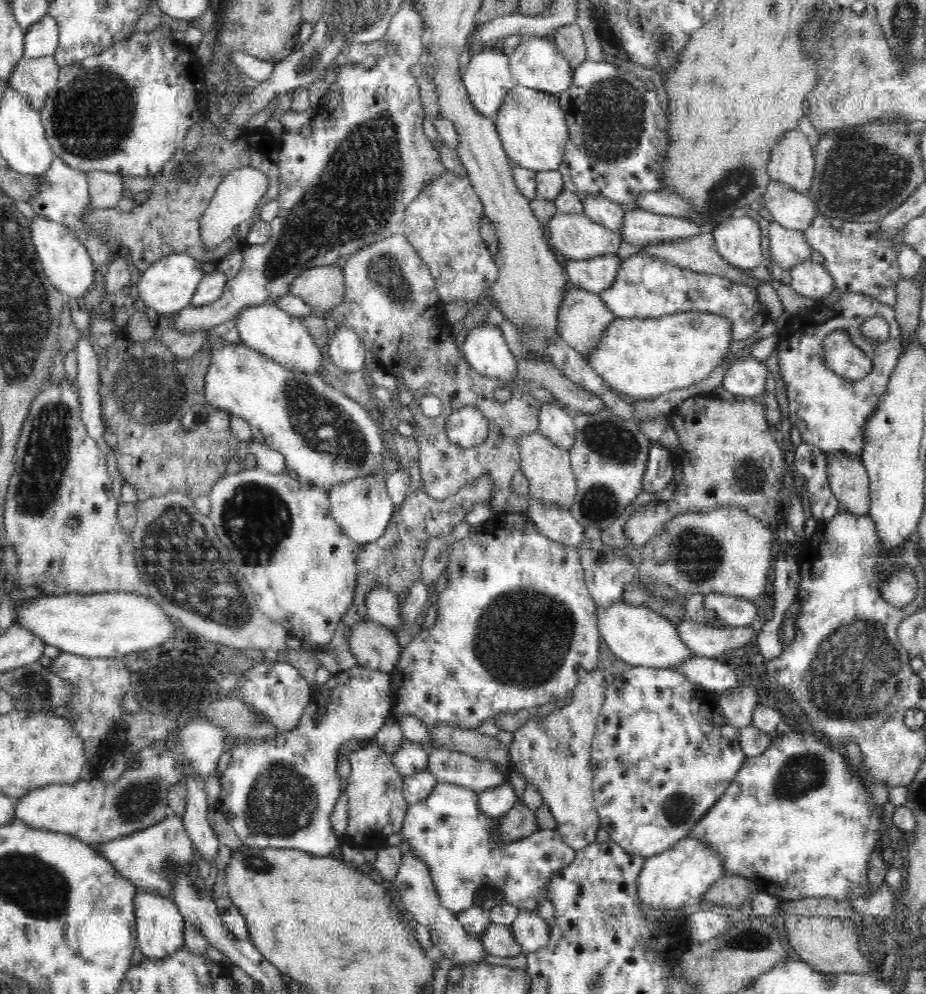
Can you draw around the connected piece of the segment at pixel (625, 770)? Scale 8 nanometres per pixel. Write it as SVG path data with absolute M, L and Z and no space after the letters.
M627 665L620 674L615 676L612 684L607 687L606 698L601 708L600 717L594 738L592 739L590 769L593 772L593 805L600 815L600 826L608 832L610 840L617 842L629 854L647 859L673 847L679 840L686 837L696 822L716 804L730 787L738 770L747 762L740 745L740 730L727 724L726 718L716 702L718 693L688 680L680 671L671 668L654 668Z

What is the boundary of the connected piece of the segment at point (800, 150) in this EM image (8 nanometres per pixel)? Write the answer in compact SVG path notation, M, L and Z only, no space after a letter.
M797 129L778 136L770 152L767 171L772 181L806 193L815 175L815 157L808 137Z

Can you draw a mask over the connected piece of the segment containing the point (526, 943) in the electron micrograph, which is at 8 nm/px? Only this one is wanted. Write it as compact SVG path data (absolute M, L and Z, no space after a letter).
M526 909L519 911L510 929L516 944L525 954L546 946L551 937L551 921L542 918L536 911Z

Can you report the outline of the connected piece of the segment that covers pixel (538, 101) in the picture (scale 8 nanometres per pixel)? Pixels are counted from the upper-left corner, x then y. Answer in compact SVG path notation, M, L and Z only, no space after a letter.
M515 84L506 94L494 121L502 146L514 165L547 171L556 170L562 164L569 134L557 93Z

